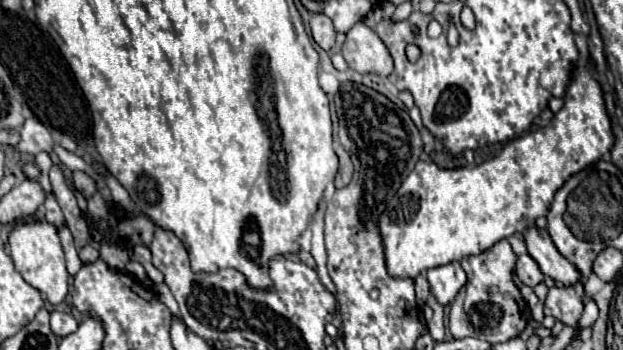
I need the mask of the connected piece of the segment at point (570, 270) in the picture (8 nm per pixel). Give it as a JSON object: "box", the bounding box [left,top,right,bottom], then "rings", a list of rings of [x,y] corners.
{"box":[523,227,581,287],"rings":[[[529,227],[523,233],[523,239],[527,243],[527,251],[537,261],[541,271],[547,277],[551,277],[555,283],[569,287],[569,285],[575,285],[581,279],[579,269],[555,249],[547,231],[537,229],[537,227]]]}

